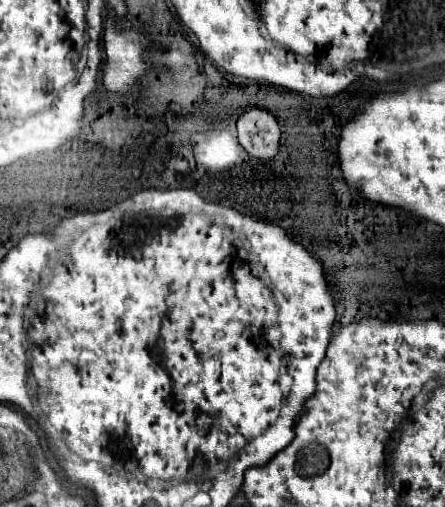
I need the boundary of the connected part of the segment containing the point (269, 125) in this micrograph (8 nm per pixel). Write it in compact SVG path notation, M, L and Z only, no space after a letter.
M249 106L237 120L241 146L257 158L273 158L279 150L281 130L275 116L259 106Z

